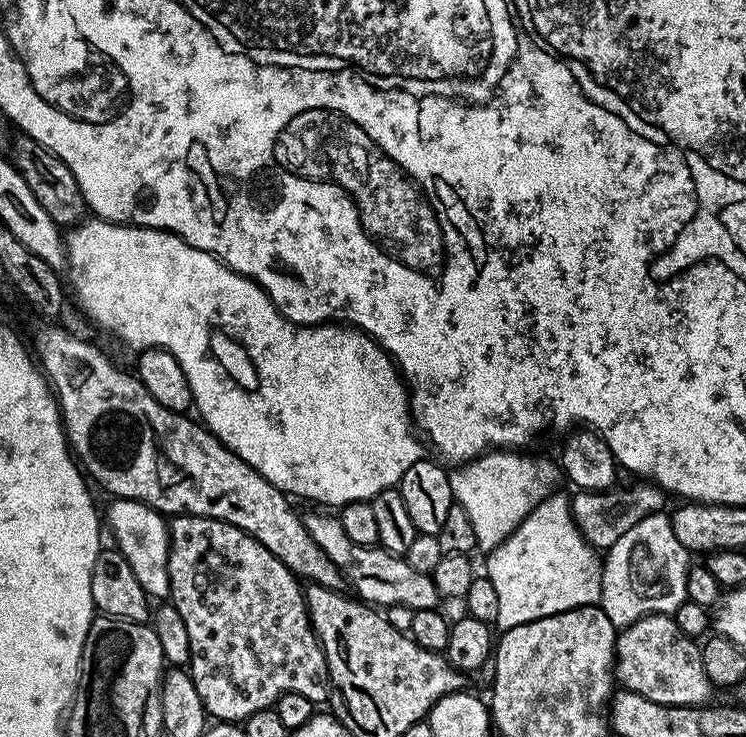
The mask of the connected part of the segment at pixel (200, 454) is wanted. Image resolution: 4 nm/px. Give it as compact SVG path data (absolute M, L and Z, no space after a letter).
M40 322L36 329L32 332L32 344L30 340L30 348L34 353L35 359L38 361L39 367L42 369L53 393L58 401L60 415L62 417L62 427L66 433L66 439L70 445L71 451L74 453L75 459L82 465L83 471L93 476L106 491L109 497L119 498L121 500L137 500L146 506L155 508L161 514L183 514L186 516L205 516L206 518L214 518L222 522L230 522L230 526L238 526L238 530L242 530L246 534L250 534L258 542L262 542L262 546L266 546L266 550L270 550L270 554L274 554L274 558L278 558L278 562L282 562L292 571L301 581L308 584L321 584L327 588L339 589L342 584L342 577L338 569L334 566L334 562L326 555L318 546L318 542L314 542L310 538L310 534L304 526L303 519L300 514L296 514L291 508L289 497L280 489L275 488L273 484L266 478L262 478L255 472L252 467L244 461L241 456L237 456L231 448L224 447L219 439L213 433L209 432L203 423L195 424L192 420L187 420L187 415L171 412L166 406L162 406L158 402L154 402L154 398L142 386L142 382L131 371L123 372L118 365L112 364L112 360L100 348L95 348L88 340L83 340L80 336L75 336L72 332L67 332L64 328L59 328L56 322Z

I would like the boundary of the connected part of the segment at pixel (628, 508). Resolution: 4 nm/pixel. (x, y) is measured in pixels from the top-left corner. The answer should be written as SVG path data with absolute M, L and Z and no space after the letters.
M636 482L629 488L613 486L606 492L577 491L571 497L572 516L581 535L597 550L607 550L618 542L636 522L652 512L664 512L664 489L651 482Z

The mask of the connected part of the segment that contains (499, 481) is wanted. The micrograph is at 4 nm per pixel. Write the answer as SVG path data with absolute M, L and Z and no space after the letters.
M489 450L483 456L475 457L467 462L461 463L457 472L451 473L452 495L455 503L470 514L470 522L474 522L474 538L476 548L481 553L487 554L499 546L522 521L527 518L532 510L549 495L557 491L556 483L562 480L562 472L555 463L552 464L542 457L520 456L516 450Z

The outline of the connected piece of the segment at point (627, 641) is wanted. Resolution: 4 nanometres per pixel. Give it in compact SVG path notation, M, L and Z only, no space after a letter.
M671 615L644 616L616 637L614 676L625 689L659 704L707 705L714 695L702 666L701 645L679 628Z

